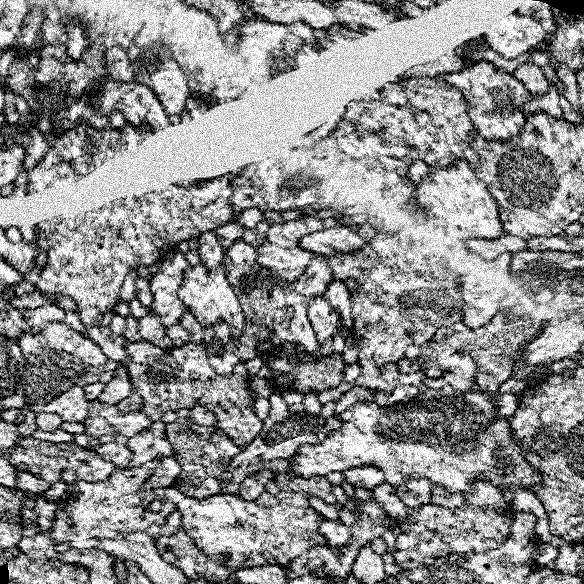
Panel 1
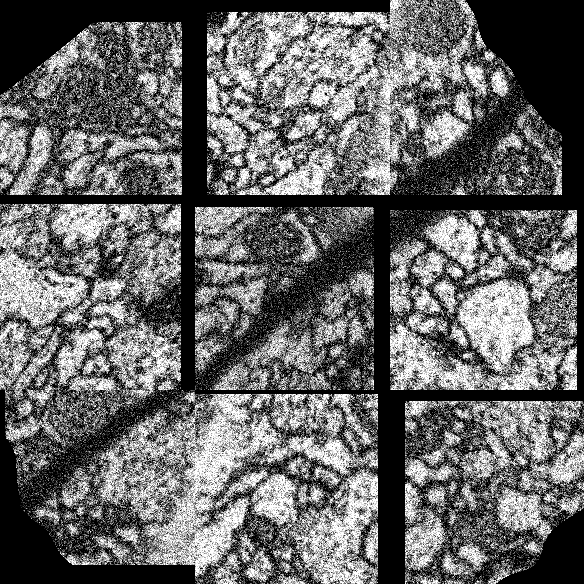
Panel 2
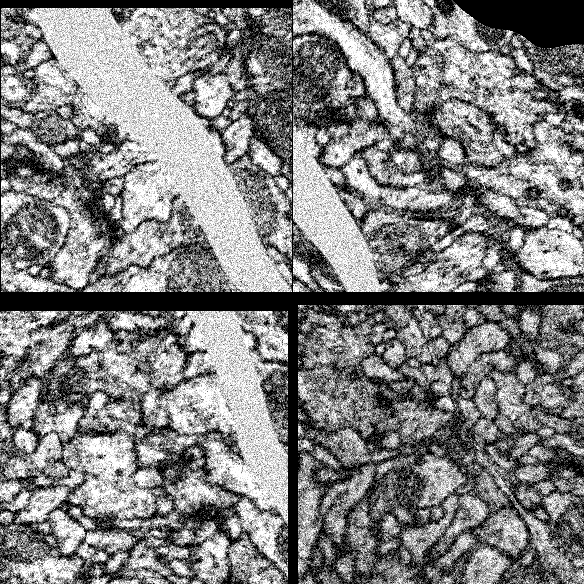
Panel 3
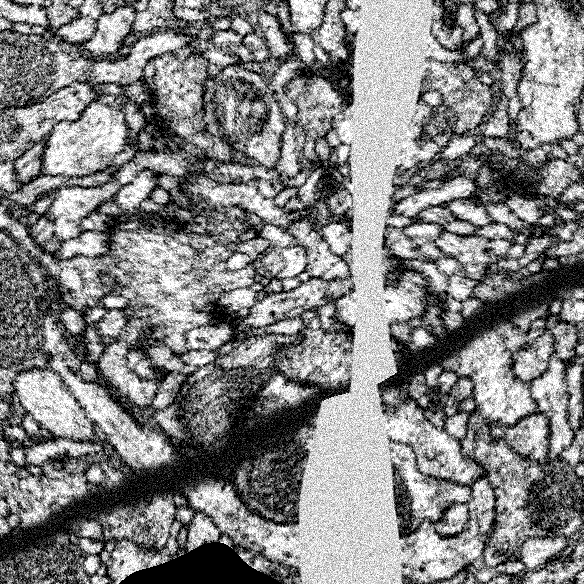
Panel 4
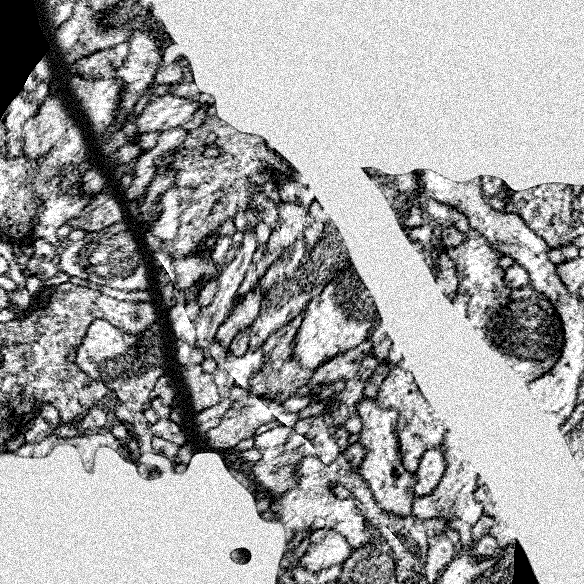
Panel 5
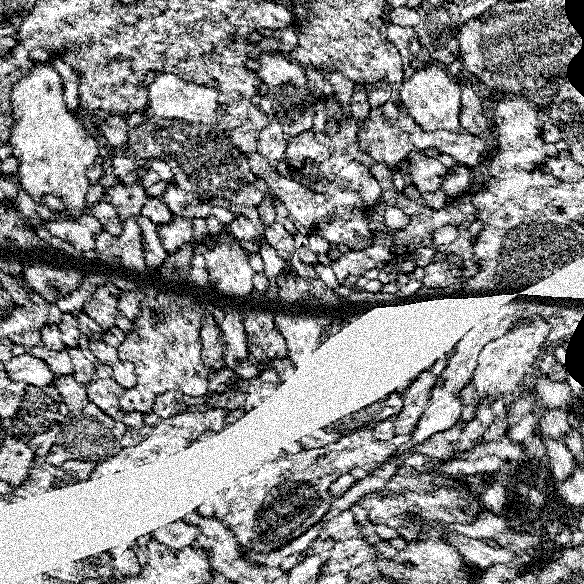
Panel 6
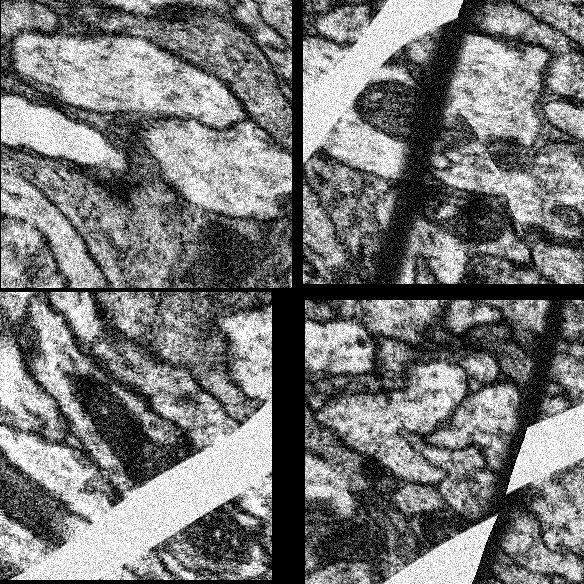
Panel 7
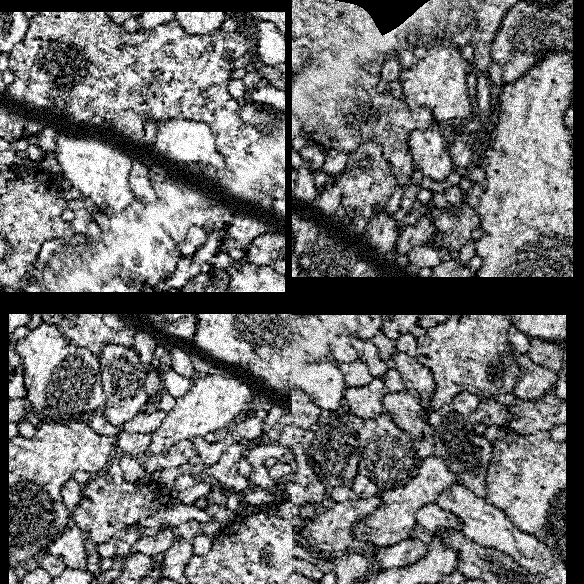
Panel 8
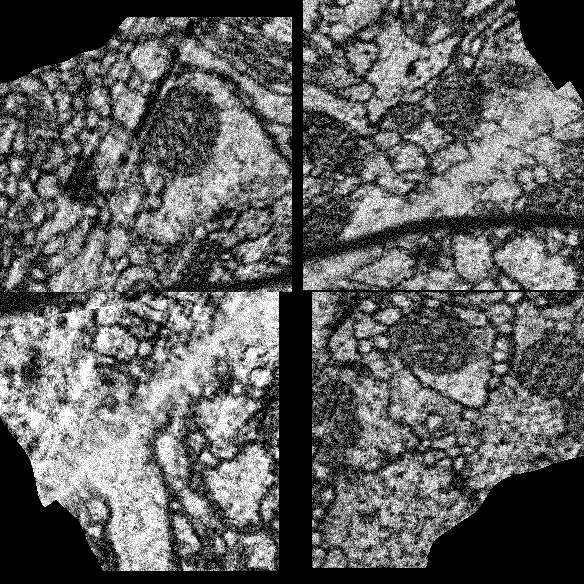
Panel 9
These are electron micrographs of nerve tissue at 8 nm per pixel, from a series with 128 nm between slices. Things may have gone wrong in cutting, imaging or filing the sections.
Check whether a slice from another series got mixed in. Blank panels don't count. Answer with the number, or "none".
7

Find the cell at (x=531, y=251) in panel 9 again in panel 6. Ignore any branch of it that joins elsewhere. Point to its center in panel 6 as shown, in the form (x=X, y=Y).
(x=52, y=156)

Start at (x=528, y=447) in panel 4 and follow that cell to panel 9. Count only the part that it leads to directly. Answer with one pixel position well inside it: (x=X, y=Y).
(x=416, y=126)

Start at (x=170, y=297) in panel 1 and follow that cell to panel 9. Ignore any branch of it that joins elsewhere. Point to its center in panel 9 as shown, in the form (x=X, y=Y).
(x=471, y=255)

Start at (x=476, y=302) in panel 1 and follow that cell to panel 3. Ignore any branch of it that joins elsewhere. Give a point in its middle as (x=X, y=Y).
(x=214, y=95)

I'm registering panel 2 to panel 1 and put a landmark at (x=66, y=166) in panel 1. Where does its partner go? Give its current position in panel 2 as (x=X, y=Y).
(x=163, y=482)

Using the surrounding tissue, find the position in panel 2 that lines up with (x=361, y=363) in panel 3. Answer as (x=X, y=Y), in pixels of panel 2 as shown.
(x=157, y=431)

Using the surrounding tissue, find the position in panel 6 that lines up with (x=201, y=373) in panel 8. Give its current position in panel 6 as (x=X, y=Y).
(x=489, y=342)

